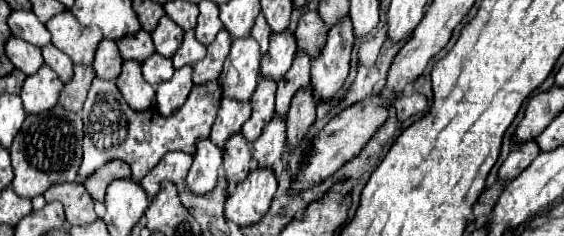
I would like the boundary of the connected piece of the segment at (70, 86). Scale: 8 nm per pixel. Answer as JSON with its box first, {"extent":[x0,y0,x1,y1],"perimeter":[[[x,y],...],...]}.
{"extent":[60,66,96,112],"perimeter":[[[74,66],[74,78],[68,84],[64,84],[64,90],[60,92],[60,104],[66,110],[80,112],[94,76],[96,74],[92,66]]]}

